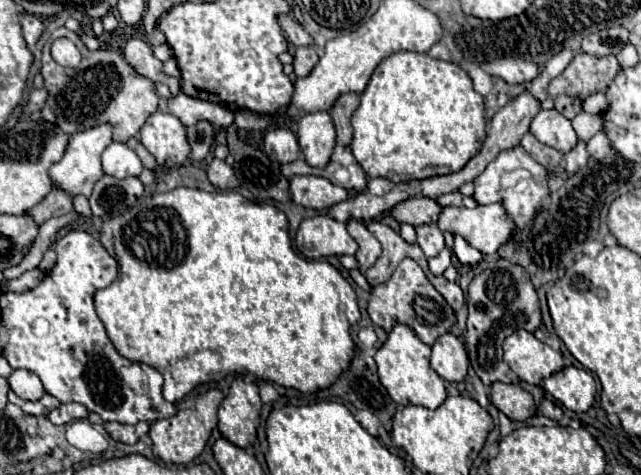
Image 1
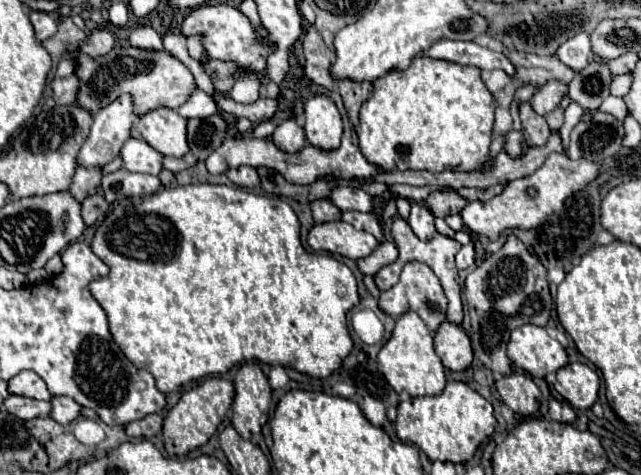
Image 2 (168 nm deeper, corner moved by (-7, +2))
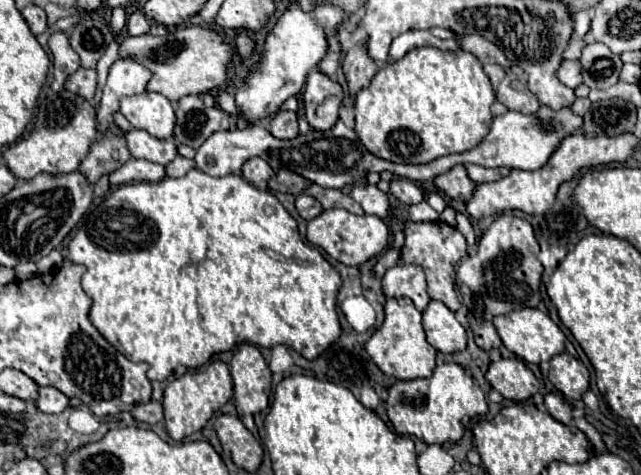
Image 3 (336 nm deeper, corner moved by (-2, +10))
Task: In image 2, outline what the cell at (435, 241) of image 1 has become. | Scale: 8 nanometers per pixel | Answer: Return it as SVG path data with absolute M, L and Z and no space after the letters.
M412 204L412 212L408 218L410 228L414 230L414 234L420 240L430 240L436 234L436 226L434 226L434 216L430 214L430 210L424 204Z

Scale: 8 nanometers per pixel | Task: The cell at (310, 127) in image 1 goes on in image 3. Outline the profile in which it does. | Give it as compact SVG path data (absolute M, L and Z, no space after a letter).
M313 70L305 84L303 102L305 102L307 122L315 130L331 130L339 118L343 88L327 74Z

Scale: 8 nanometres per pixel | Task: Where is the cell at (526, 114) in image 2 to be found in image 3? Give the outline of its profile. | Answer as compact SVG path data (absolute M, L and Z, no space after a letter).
M513 70L505 74L505 78L497 86L497 100L505 104L509 110L517 110L523 114L533 114L537 110L539 102L529 94L527 82L523 76L517 76Z

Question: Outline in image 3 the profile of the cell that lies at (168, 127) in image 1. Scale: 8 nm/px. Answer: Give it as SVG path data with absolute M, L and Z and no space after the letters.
M141 92L121 98L119 112L131 122L133 128L141 128L155 138L169 138L175 128L175 112L171 102L155 92Z

